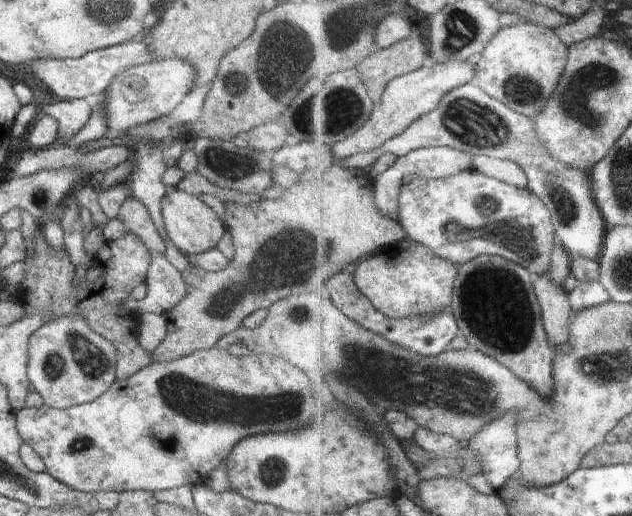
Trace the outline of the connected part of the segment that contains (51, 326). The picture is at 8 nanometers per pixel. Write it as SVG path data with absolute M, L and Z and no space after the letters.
M79 314L53 318L33 332L26 374L49 407L60 410L92 402L116 380L116 347L86 324Z

